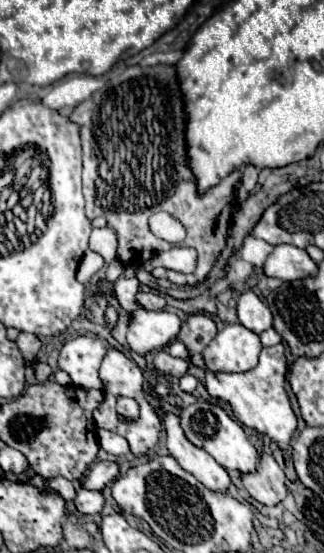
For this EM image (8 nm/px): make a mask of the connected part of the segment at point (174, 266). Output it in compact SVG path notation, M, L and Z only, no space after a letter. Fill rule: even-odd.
M174 247L171 251L164 251L154 255L150 260L144 261L138 266L125 266L125 275L127 277L135 275L135 271L138 271L140 266L147 271L152 271L157 267L163 267L165 269L187 273L187 271L191 271L195 267L195 251L193 249L185 249L185 247ZM183 259L187 259L187 261L183 261Z

